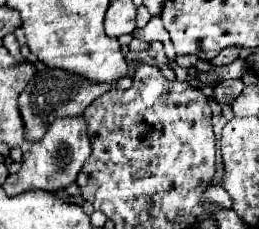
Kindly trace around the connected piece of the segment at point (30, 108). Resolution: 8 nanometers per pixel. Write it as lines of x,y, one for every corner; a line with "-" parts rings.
46,68
38,72
26,90
20,94
20,114
24,118
26,126
26,138
36,142
44,136
48,126
56,118
66,118
66,116
80,116
98,96
102,96
106,90
110,90
114,84
94,84
78,74
60,70
60,68

